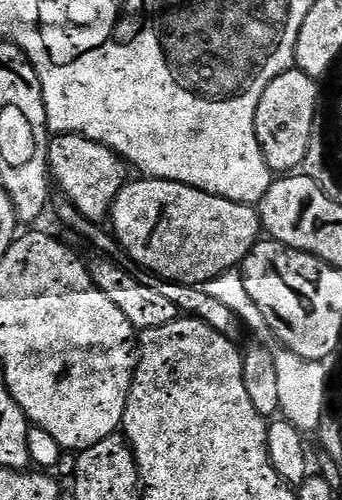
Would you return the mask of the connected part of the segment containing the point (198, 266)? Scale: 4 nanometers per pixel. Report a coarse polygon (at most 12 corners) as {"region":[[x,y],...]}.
{"region":[[131,178],[108,219],[152,275],[204,285],[264,228],[251,204]]}

